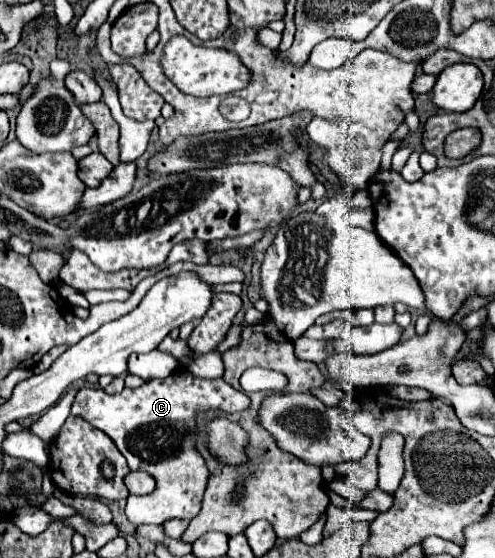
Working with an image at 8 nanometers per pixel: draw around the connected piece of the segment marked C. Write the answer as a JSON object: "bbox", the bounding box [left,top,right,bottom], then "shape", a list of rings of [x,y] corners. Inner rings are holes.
{"bbox":[72,368,250,524],"shape":[[[178,368],[164,380],[150,380],[140,388],[124,388],[116,396],[108,396],[100,388],[86,386],[78,390],[72,402],[72,416],[88,420],[98,430],[106,432],[118,450],[128,460],[130,470],[142,470],[154,476],[156,490],[148,496],[128,496],[125,515],[138,524],[162,524],[170,518],[194,518],[200,512],[204,490],[208,484],[208,466],[204,456],[196,450],[198,414],[212,412],[240,412],[250,406],[250,398],[234,390],[222,378],[202,380]]]}

